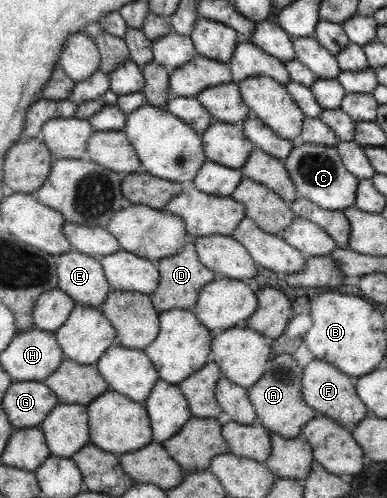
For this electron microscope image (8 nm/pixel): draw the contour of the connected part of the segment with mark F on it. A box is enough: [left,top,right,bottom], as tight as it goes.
[300,359,366,427]

